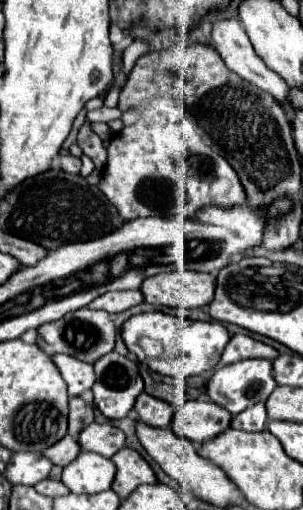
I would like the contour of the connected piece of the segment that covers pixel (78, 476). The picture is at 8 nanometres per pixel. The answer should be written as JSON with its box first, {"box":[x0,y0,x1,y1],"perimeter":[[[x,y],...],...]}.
{"box":[63,451,115,493],"perimeter":[[[83,451],[73,463],[63,469],[63,483],[71,493],[101,493],[107,491],[115,477],[115,465],[107,457],[99,457],[99,453]]]}

